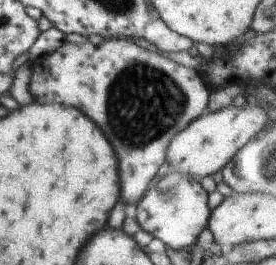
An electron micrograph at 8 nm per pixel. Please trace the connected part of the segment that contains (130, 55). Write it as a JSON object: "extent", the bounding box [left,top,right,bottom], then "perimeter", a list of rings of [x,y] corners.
{"extent":[28,39,210,202],"perimeter":[[[104,39],[97,46],[88,41],[72,43],[64,40],[56,50],[30,63],[32,68],[28,90],[36,102],[70,104],[100,126],[100,130],[104,132],[118,156],[120,196],[128,202],[144,194],[156,170],[165,160],[165,150],[171,138],[206,112],[210,92],[203,85],[196,70],[176,65],[166,58],[166,54],[145,50],[132,43],[130,39]]]}

